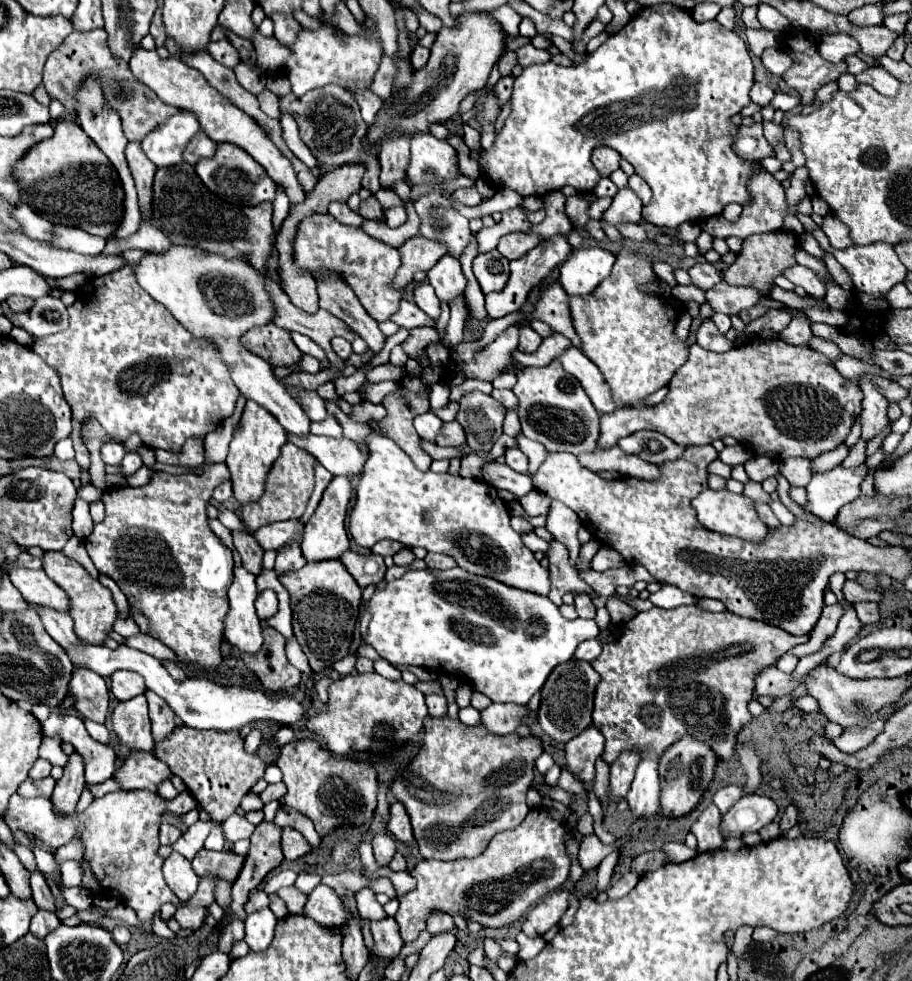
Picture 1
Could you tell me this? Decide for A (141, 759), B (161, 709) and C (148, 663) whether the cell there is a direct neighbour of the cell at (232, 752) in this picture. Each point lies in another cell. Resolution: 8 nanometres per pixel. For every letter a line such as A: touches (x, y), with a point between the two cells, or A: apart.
A: touches (162, 761)
B: touches (168, 734)
C: touches (206, 729)

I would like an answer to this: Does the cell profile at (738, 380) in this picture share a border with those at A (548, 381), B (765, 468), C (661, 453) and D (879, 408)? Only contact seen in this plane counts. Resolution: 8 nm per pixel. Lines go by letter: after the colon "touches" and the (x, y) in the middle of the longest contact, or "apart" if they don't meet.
A: touches (599, 432)
B: touches (767, 456)
C: touches (656, 431)
D: touches (862, 398)

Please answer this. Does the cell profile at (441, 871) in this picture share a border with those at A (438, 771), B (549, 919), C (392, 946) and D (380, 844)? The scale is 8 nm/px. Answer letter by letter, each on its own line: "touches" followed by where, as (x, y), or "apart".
A: touches (483, 849)
B: touches (538, 902)
C: touches (399, 930)
D: apart

